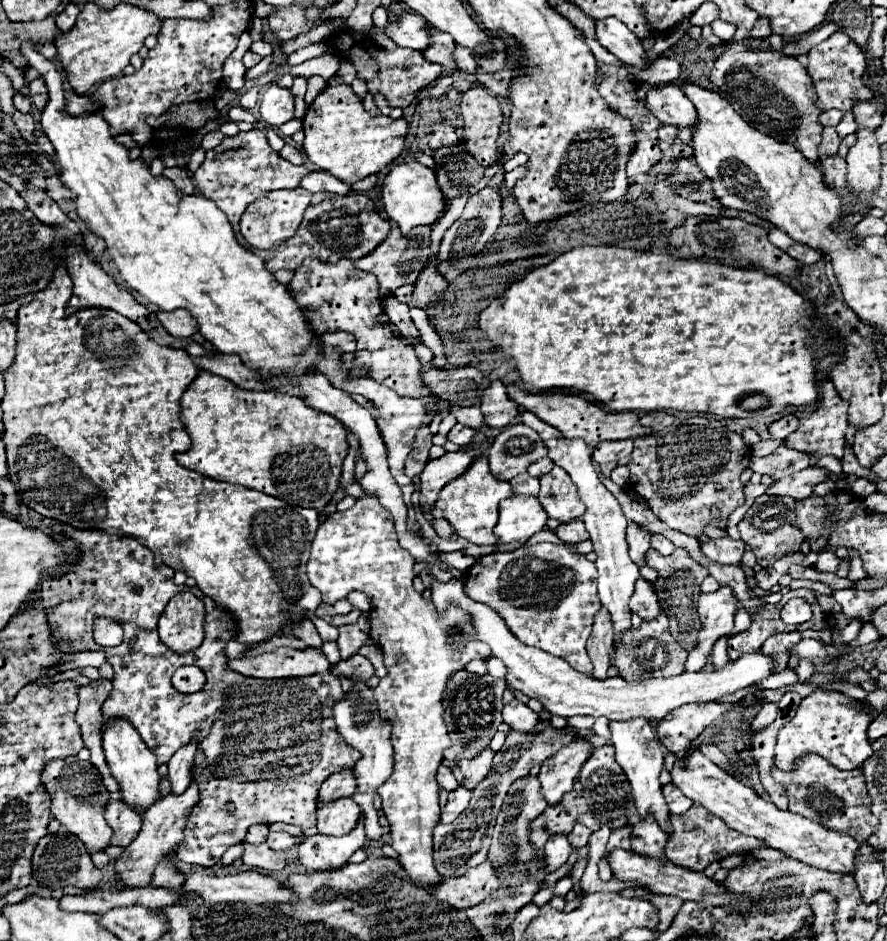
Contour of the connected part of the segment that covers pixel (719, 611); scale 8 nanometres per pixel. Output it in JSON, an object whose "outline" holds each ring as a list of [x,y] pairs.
{"outline":[[[720,587],[716,593],[700,595],[697,611],[702,629],[698,633],[694,649],[688,653],[686,671],[702,671],[708,663],[714,643],[720,637],[732,633],[736,605],[738,599],[732,595],[730,587]]]}

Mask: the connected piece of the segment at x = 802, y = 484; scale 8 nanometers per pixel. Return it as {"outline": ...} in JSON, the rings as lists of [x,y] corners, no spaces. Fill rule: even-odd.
{"outline":[[[808,467],[804,471],[798,471],[794,475],[788,475],[788,477],[782,477],[778,481],[774,481],[766,495],[772,495],[772,497],[794,497],[794,499],[804,499],[808,495],[812,495],[814,491],[814,485],[824,481],[828,475],[824,469],[818,469],[818,467]]]}

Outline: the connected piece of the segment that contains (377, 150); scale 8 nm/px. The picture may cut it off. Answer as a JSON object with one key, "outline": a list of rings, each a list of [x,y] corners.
{"outline":[[[332,77],[328,87],[314,99],[304,117],[304,153],[314,165],[314,171],[328,171],[336,179],[352,185],[372,173],[382,171],[404,151],[408,123],[404,119],[392,121],[390,117],[372,117],[364,111],[362,101],[354,95],[350,85]]]}

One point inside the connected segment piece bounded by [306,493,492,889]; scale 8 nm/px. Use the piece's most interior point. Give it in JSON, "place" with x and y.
{"place":[356,550]}

